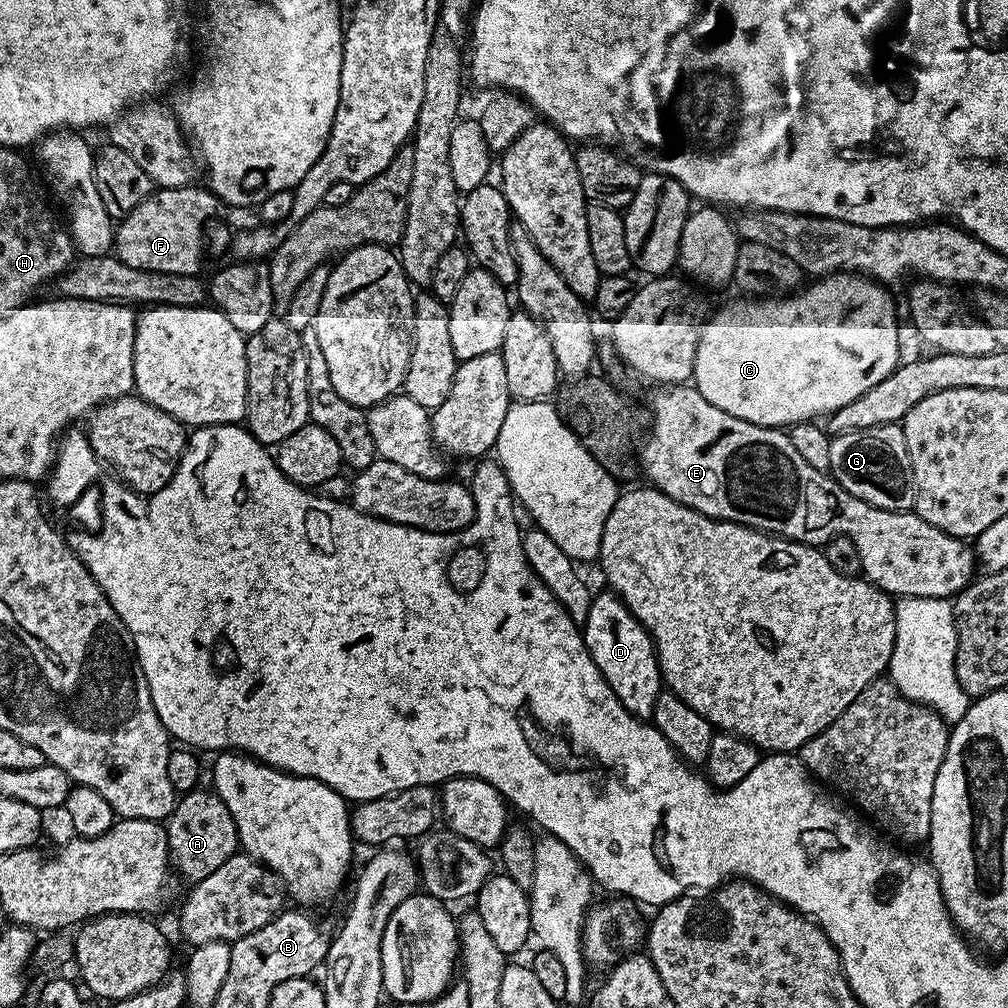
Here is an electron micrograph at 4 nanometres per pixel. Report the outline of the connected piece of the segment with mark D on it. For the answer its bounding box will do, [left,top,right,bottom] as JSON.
[582,590,662,721]

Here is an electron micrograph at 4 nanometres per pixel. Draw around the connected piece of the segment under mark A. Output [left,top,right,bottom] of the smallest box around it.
[166,791,240,885]

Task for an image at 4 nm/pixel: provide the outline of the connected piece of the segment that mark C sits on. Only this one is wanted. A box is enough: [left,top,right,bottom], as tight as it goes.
[692,270,901,430]

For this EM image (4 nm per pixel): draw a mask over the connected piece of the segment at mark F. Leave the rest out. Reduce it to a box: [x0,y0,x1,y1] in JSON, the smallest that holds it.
[114,186,222,276]

